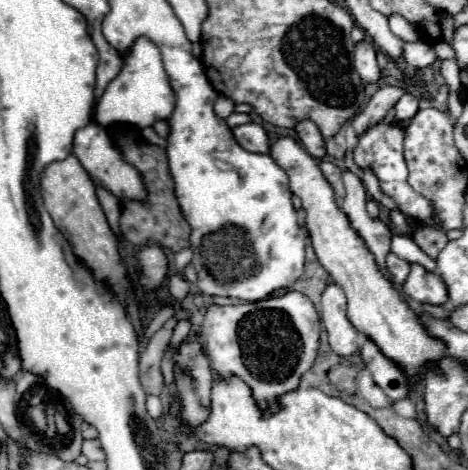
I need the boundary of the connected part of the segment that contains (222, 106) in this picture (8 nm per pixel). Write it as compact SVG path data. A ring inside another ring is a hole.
M218 95L216 103L214 103L214 111L218 117L228 117L232 111L234 111L234 101L232 99L226 99L224 95Z

